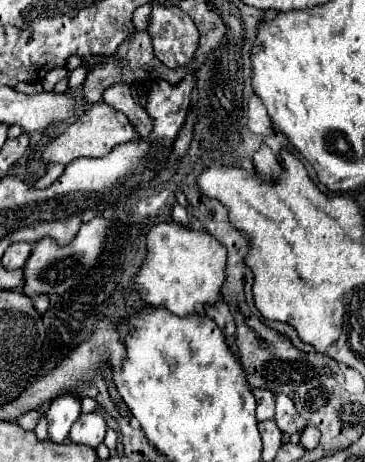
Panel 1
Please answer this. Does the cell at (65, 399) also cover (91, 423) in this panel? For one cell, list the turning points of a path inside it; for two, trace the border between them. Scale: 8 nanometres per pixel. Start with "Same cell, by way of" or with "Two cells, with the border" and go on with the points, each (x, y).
Two cells, with the border (68, 440), (70, 430), (72, 429), (74, 422), (76, 422), (76, 420), (78, 420), (78, 418), (80, 418), (80, 416), (83, 414)

